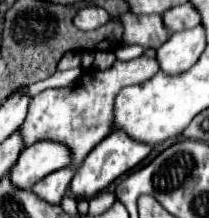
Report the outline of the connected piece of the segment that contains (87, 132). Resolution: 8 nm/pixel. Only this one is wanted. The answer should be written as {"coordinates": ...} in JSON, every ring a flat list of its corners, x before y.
{"coordinates":[[136,57,132,61,116,61,110,69,90,69,84,71,80,79,60,89,46,89,32,97,30,111,22,123,22,135,26,135,26,145,42,139,66,143,74,155,72,165,80,165,84,157,114,129,114,99,120,89,136,83,148,81,160,69,156,57]]}

